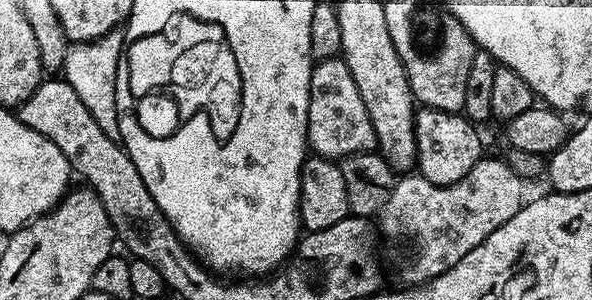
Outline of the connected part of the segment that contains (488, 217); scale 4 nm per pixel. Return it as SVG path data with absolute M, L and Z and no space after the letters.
M502 157L480 158L479 163L469 172L469 176L452 186L438 186L422 176L407 177L411 176L403 176L396 181L389 200L377 215L377 226L382 237L384 234L391 242L399 242L403 238L404 244L407 245L407 278L411 284L430 282L432 278L441 276L449 268L453 268L457 260L465 256L465 252L473 252L477 244L481 244L497 228L501 228L505 220L513 217L525 201L524 179L519 178L517 172L513 172L513 168L509 168L509 164Z

